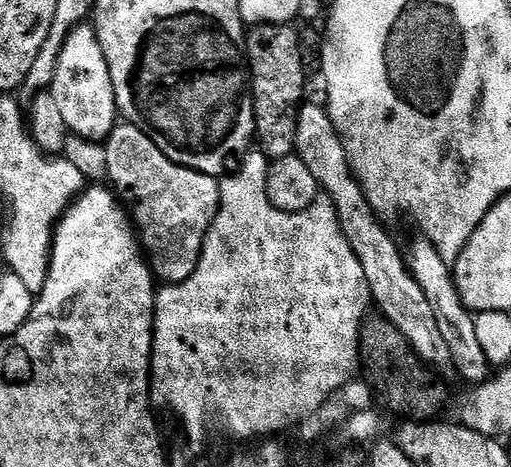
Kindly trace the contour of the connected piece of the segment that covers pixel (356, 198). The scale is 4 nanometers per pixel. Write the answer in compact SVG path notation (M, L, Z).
M304 103L297 115L295 154L310 167L320 189L335 206L340 228L352 252L363 266L370 297L380 315L407 338L411 350L424 364L438 373L445 374L445 371L453 368L453 359L451 350L447 350L447 342L440 333L439 322L431 302L410 274L402 248L400 250L392 236L383 228L384 223L367 202L361 184L350 170L341 136L338 135L328 111L322 105L319 107L309 103Z

